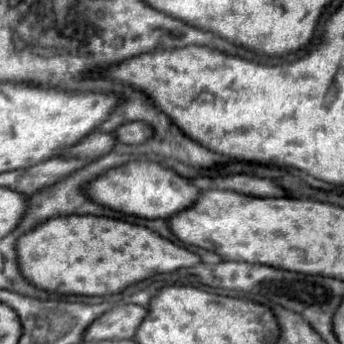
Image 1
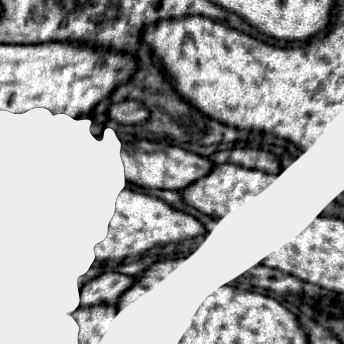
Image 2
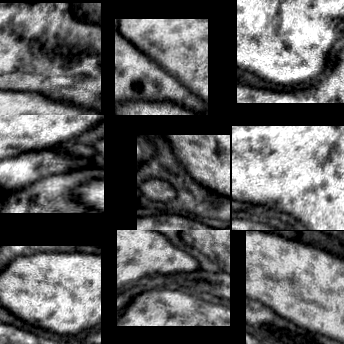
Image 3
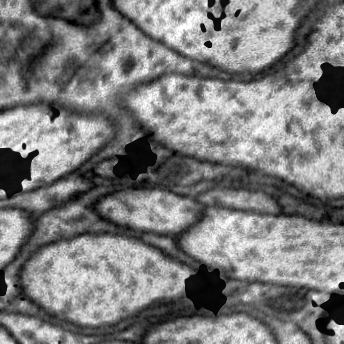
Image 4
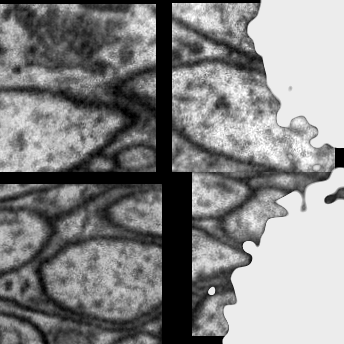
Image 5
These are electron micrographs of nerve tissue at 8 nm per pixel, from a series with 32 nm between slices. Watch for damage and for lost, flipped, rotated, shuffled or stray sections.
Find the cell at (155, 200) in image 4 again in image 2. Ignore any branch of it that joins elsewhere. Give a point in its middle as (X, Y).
(151, 165)

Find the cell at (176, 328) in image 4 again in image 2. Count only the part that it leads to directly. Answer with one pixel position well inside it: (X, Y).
(213, 327)

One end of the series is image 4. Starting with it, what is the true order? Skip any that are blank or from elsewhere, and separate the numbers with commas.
4, 2, 3, 5, 1

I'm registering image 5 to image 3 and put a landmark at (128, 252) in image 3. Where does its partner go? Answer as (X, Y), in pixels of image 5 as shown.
(150, 273)

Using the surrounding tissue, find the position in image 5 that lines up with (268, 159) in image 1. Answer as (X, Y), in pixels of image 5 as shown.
(285, 169)

